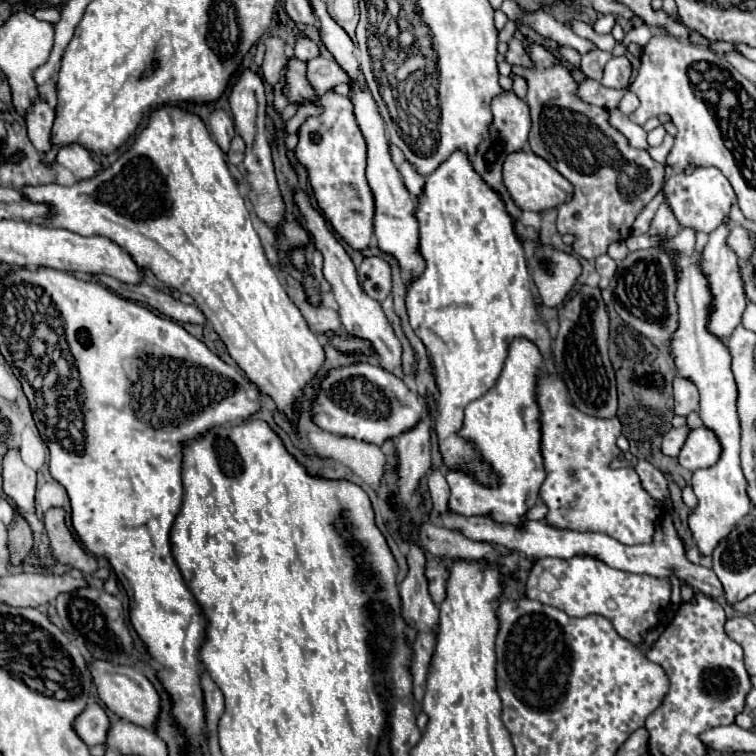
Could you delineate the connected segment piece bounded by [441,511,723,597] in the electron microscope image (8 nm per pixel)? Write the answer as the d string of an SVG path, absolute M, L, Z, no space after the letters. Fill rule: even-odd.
M443 513L441 515L443 519L443 525L447 529L457 529L461 531L465 537L473 539L473 541L485 541L485 543L495 543L497 547L505 547L505 549L517 549L517 551L523 551L525 555L531 555L535 559L541 559L541 557L561 557L561 559L569 559L573 555L593 555L601 561L605 561L607 565L615 567L615 569L621 569L621 571L629 571L629 573L647 573L647 575L653 575L653 577L659 577L663 579L669 579L669 577L679 577L683 579L685 583L689 583L695 591L701 591L709 597L723 597L723 585L719 583L717 575L703 567L703 565L695 565L691 563L687 557L685 557L685 545L681 541L681 537L677 535L675 531L675 525L673 525L673 519L669 517L669 513L663 515L661 523L657 525L655 529L655 539L651 543L645 543L645 545L623 545L619 541L615 541L613 537L609 535L603 535L603 533L581 533L581 531L559 531L557 527L551 527L551 525L543 525L539 521L527 521L521 527L513 527L513 525L501 525L501 523L495 523L493 519L485 519L485 517L463 517L463 515L455 515L455 513Z

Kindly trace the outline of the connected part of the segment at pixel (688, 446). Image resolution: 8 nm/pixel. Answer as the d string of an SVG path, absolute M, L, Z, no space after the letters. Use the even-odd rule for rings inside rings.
M699 427L689 433L679 453L679 463L689 471L697 471L715 465L721 451L723 447L719 443L719 437L713 431L707 431L707 427Z

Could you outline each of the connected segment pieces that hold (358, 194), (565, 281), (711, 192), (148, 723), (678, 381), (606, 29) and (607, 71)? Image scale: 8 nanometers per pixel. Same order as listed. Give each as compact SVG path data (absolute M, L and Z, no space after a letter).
M327 91L317 103L323 105L319 117L311 117L301 125L297 159L307 167L313 195L319 209L331 221L333 229L353 247L363 251L373 243L373 195L365 179L365 139L353 117L349 97Z
M535 247L529 259L533 281L545 305L561 305L573 283L581 275L581 265L575 255L555 251L551 247Z
M697 167L693 173L671 173L663 185L663 195L681 229L691 227L695 233L701 231L707 235L729 217L731 205L735 203L735 191L731 183L717 167Z
M97 661L91 669L91 675L93 675L93 681L99 689L99 697L103 699L103 703L111 711L115 711L119 717L123 717L123 719L127 719L139 727L157 731L157 719L161 713L161 699L153 687L153 683L143 673L139 673L131 667L125 667L125 665L113 665L107 661Z
M677 375L673 379L673 395L677 415L689 415L691 411L699 409L699 391L695 391L695 383L691 383L691 379Z
M603 15L603 17L597 19L597 23L593 25L593 29L599 35L607 35L607 33L611 33L613 25L615 25L615 15Z
M611 57L603 69L601 85L613 87L613 89L625 89L629 85L631 77L631 63L627 57Z

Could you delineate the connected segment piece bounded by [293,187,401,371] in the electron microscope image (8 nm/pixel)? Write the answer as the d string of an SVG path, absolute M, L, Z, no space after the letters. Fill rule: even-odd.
M299 187L293 191L293 201L295 205L299 207L301 211L301 217L305 221L305 229L307 233L311 235L313 239L313 245L315 249L319 249L325 257L325 263L323 263L323 277L325 281L331 285L331 293L335 297L335 301L339 303L339 317L341 317L341 323L345 327L345 331L349 335L355 335L355 337L361 337L361 339L369 339L381 359L381 365L387 369L387 371L393 371L395 367L401 367L401 343L397 341L393 329L389 327L385 315L383 315L383 309L381 305L371 299L369 295L365 295L365 291L361 289L361 285L357 283L357 273L355 273L355 265L351 261L351 257L347 255L347 251L341 247L341 243L333 237L333 233L329 231L329 225L325 221L325 217L321 215L319 209L313 207L311 203L311 197L301 191Z

